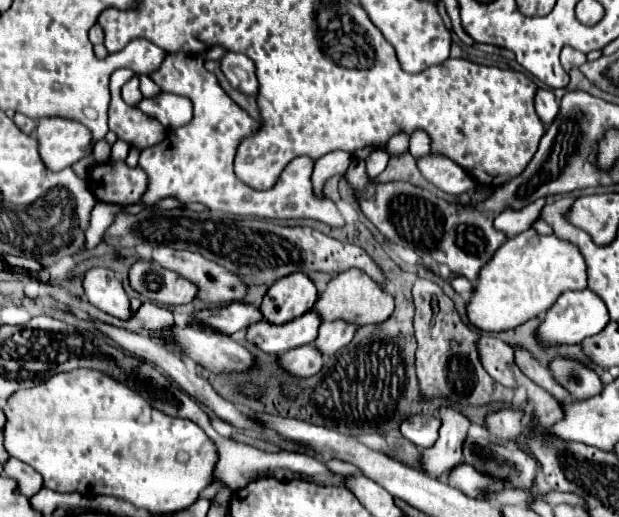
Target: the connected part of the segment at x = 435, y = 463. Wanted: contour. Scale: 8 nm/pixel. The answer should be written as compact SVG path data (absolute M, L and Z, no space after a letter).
M450 406L438 408L438 418L442 422L440 438L432 448L422 450L424 470L432 478L440 478L444 472L458 466L458 462L462 460L462 446L470 428L470 420Z

